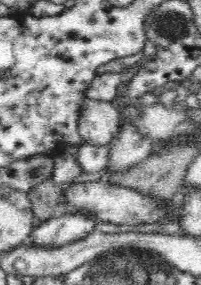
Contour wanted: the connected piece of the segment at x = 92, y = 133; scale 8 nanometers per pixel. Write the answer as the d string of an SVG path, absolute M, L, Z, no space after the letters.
M91 98L81 102L78 130L83 143L110 144L122 123L121 112L111 102Z

